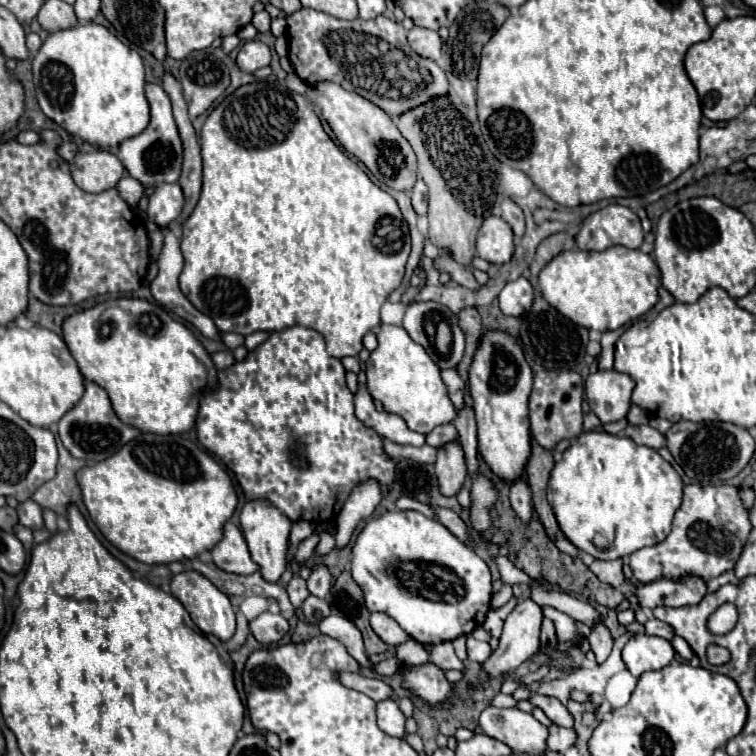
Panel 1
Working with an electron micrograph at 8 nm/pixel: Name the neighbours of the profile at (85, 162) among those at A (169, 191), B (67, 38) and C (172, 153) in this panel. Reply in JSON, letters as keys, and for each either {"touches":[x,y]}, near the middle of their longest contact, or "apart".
{"A":"apart","B":{"touches":[105,148]},"C":{"touches":[119,160]}}

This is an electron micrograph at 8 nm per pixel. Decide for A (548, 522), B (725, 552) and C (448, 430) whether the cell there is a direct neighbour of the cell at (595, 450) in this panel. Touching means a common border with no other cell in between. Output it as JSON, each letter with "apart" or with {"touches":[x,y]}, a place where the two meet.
{"A":{"touches":[549,499]},"B":{"touches":[668,532]},"C":"apart"}

